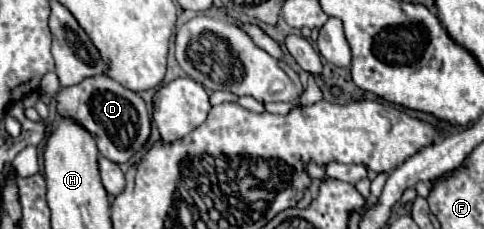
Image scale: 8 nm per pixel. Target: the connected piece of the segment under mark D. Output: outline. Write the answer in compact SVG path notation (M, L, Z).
M95 76L93 80L83 80L73 88L63 88L57 94L57 102L57 116L71 116L79 120L95 134L99 152L111 162L129 162L151 136L149 112L141 96L109 76Z

